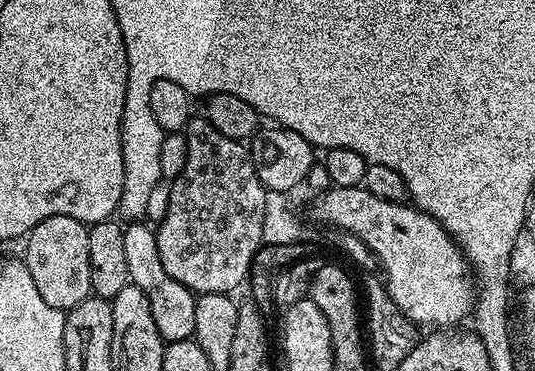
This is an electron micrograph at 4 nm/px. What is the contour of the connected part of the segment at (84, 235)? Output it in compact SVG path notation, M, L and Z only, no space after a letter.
M47 217L35 225L24 240L23 258L27 269L47 305L68 313L72 307L90 298L92 292L89 227L75 221L75 217Z

